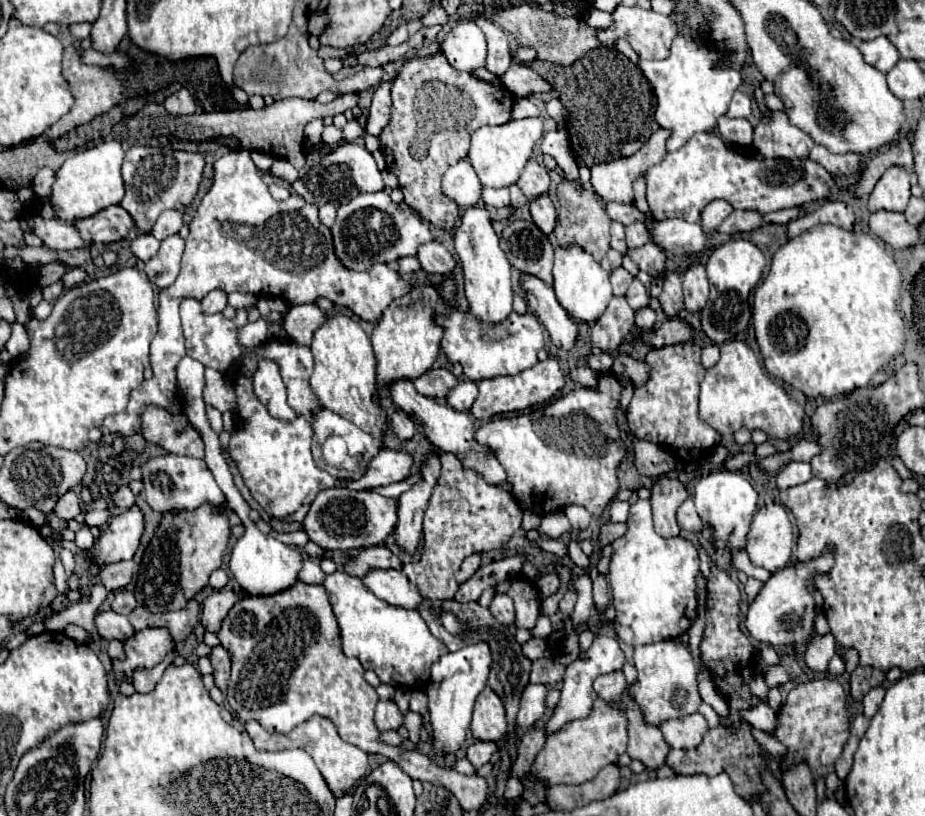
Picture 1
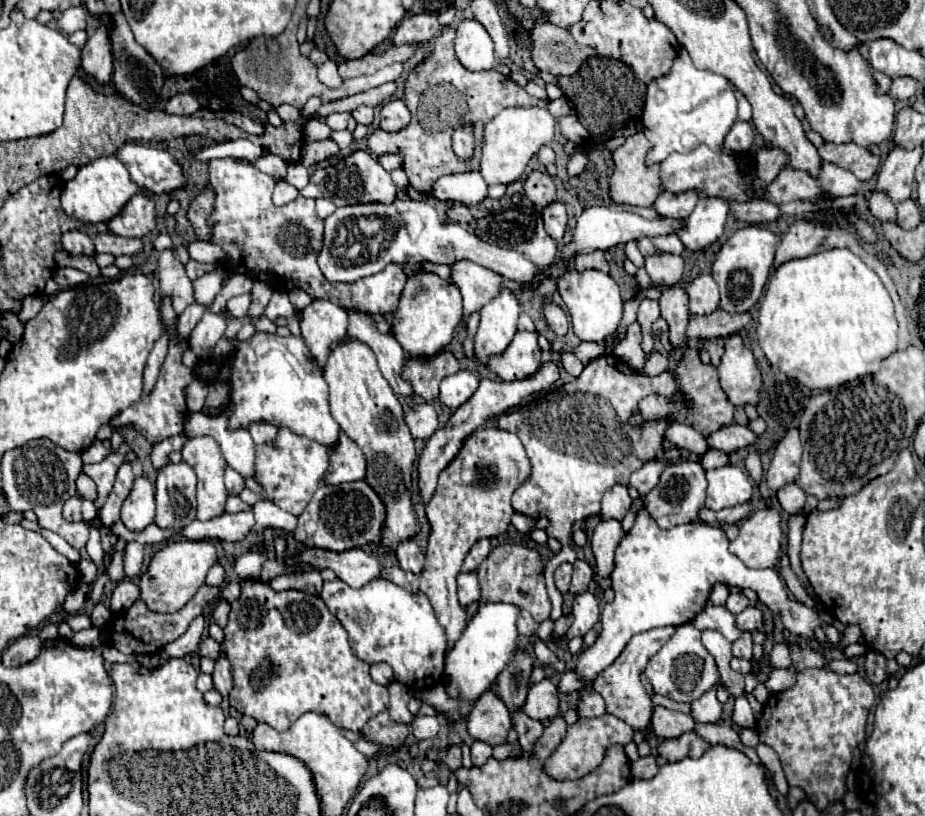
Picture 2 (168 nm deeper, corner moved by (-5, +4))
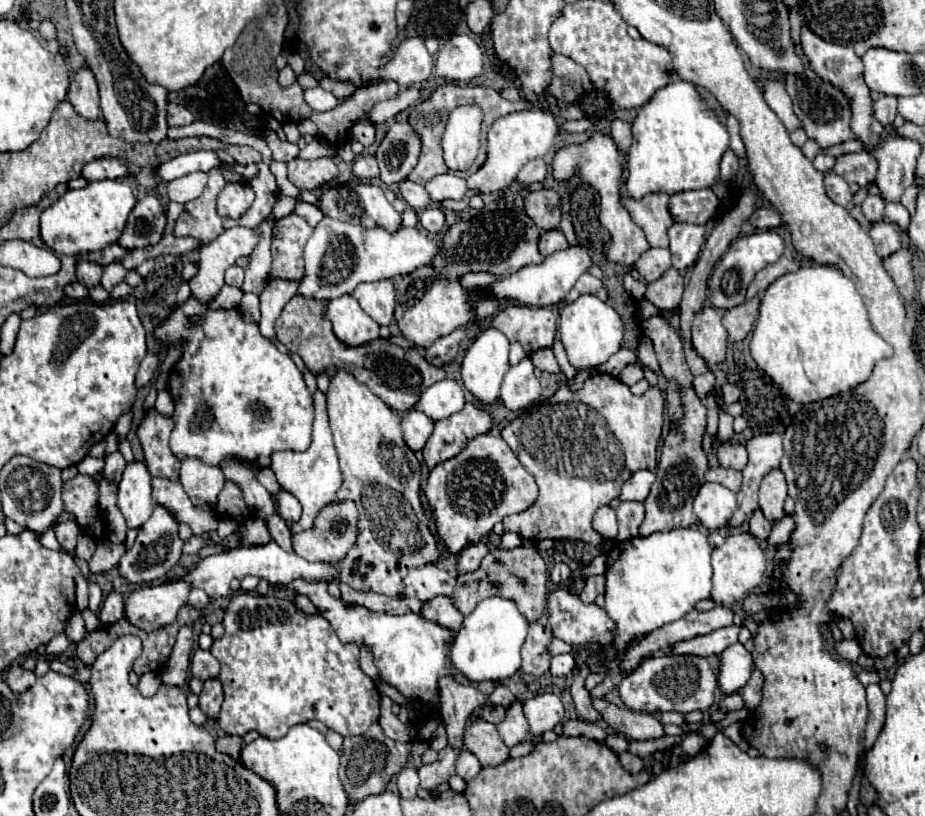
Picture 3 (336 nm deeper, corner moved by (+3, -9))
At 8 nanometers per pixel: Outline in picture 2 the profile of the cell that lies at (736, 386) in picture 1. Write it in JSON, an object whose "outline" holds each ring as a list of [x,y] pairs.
{"outline":[[[730,335],[724,345],[724,357],[718,367],[720,385],[734,405],[756,405],[758,391],[762,385],[760,371],[756,367],[754,355],[744,347],[740,335]]]}

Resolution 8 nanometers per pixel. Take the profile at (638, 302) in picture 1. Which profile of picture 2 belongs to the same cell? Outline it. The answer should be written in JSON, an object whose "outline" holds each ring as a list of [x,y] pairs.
{"outline":[[[632,323],[632,325],[628,327],[626,339],[614,349],[614,353],[616,353],[626,365],[630,365],[630,369],[634,369],[634,371],[642,371],[642,367],[644,367],[644,363],[646,363],[646,353],[640,349],[640,339],[642,339],[640,325],[638,325],[638,323]]]}

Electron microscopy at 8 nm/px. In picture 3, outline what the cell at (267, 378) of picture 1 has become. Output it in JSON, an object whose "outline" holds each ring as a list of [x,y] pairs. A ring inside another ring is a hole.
{"outline":[[[188,298],[184,306],[176,308],[176,310],[170,314],[170,318],[168,318],[162,326],[156,328],[156,338],[158,338],[158,340],[168,340],[168,342],[186,340],[186,344],[184,344],[184,354],[182,354],[182,358],[178,360],[178,364],[172,368],[172,372],[170,372],[170,382],[168,382],[168,384],[170,384],[170,394],[174,396],[174,402],[176,402],[176,410],[174,410],[174,414],[172,414],[176,426],[174,426],[174,430],[172,430],[170,448],[172,448],[172,452],[174,452],[174,456],[176,456],[178,460],[190,456],[190,458],[200,458],[200,460],[204,460],[206,464],[218,466],[224,456],[236,456],[236,458],[248,460],[248,462],[254,464],[254,466],[266,468],[266,466],[270,464],[270,454],[272,454],[272,452],[278,452],[278,450],[298,450],[298,452],[302,452],[302,450],[306,450],[306,448],[310,446],[310,442],[312,442],[312,422],[314,422],[314,404],[312,404],[312,394],[310,394],[310,390],[308,390],[308,386],[306,386],[306,382],[304,382],[304,378],[302,378],[302,372],[298,370],[298,366],[292,362],[290,356],[280,354],[280,352],[276,350],[276,346],[274,346],[268,338],[264,338],[264,336],[260,334],[258,324],[246,324],[236,308],[232,308],[232,310],[210,310],[208,306],[200,304],[198,300]],[[190,318],[198,318],[198,322],[196,322],[196,324],[190,324]]]}

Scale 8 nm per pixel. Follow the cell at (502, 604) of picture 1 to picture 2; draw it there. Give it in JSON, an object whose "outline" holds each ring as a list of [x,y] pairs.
{"outline":[[[520,611],[520,617],[518,617],[518,631],[520,631],[522,635],[530,637],[530,635],[536,633],[536,627],[538,627],[538,623],[530,617],[530,613],[528,613],[528,611]]]}

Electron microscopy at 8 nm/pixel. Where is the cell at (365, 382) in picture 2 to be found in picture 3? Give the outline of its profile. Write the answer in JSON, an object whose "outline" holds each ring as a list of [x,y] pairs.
{"outline":[[[338,370],[330,376],[326,400],[334,444],[344,472],[344,484],[342,490],[338,490],[336,500],[354,500],[360,512],[358,542],[350,550],[350,554],[342,562],[338,562],[342,582],[350,584],[354,590],[374,590],[388,596],[398,596],[402,592],[402,578],[410,568],[432,564],[438,560],[438,546],[428,530],[428,520],[418,498],[420,464],[414,452],[402,440],[400,418],[376,394],[372,394],[368,386],[360,384],[350,372]]]}

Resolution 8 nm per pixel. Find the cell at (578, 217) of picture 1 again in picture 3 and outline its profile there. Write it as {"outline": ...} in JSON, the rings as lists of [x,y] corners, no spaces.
{"outline":[[[588,272],[584,276],[580,276],[578,282],[572,286],[572,290],[566,294],[566,302],[574,302],[580,294],[594,294],[594,296],[598,296],[602,300],[608,298],[606,290],[602,286],[602,280],[592,276],[592,274],[588,274]]]}

